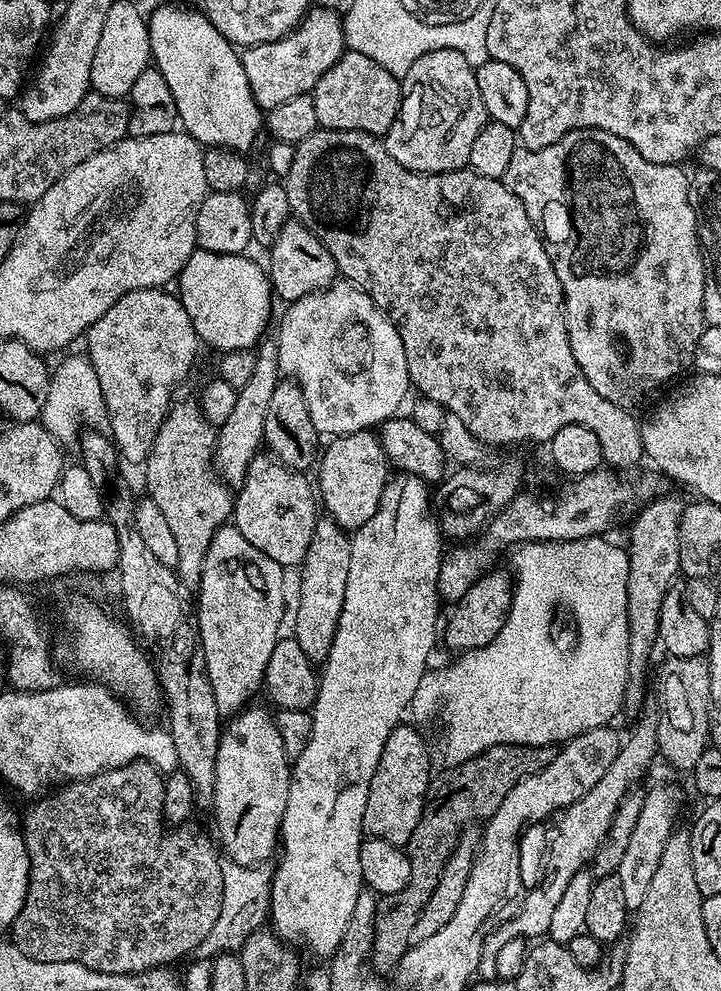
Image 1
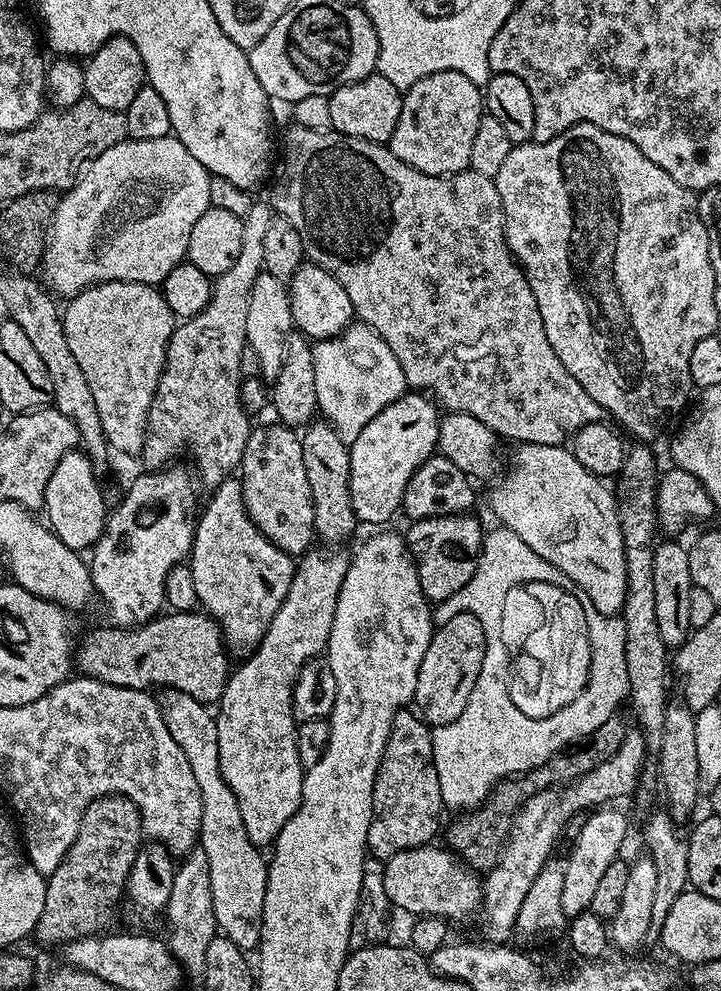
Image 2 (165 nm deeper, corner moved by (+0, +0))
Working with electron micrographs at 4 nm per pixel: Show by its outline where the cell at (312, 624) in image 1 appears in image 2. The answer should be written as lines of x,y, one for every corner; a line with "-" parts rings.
313,422
303,429
300,436
302,462
306,462
306,478
310,482
310,494
314,498
314,526
316,536
324,539
328,546
340,546
340,543
358,528
358,521
352,503
348,479
350,478
349,445
327,422

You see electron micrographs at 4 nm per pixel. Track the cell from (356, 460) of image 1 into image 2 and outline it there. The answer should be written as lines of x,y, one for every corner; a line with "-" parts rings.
412,390
386,406
378,418
370,418
362,434
354,438
348,450
348,489
352,509
361,525
387,525
384,523
401,511
404,491
414,470
437,451
440,417
437,405
427,395

